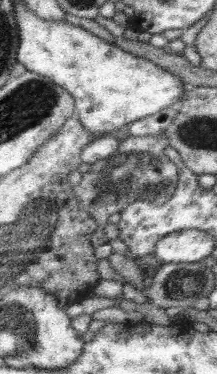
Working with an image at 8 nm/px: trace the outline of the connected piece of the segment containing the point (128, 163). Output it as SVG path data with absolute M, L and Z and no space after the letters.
M168 133L136 137L130 135L123 141L120 151L108 159L93 164L91 170L84 175L83 180L75 186L76 195L83 204L83 209L90 212L99 223L99 230L93 235L96 247L110 243L106 235L106 227L110 225L110 217L123 213L132 203L143 200L151 206L168 203L174 197L181 181L180 166L168 157L168 148L172 139Z

